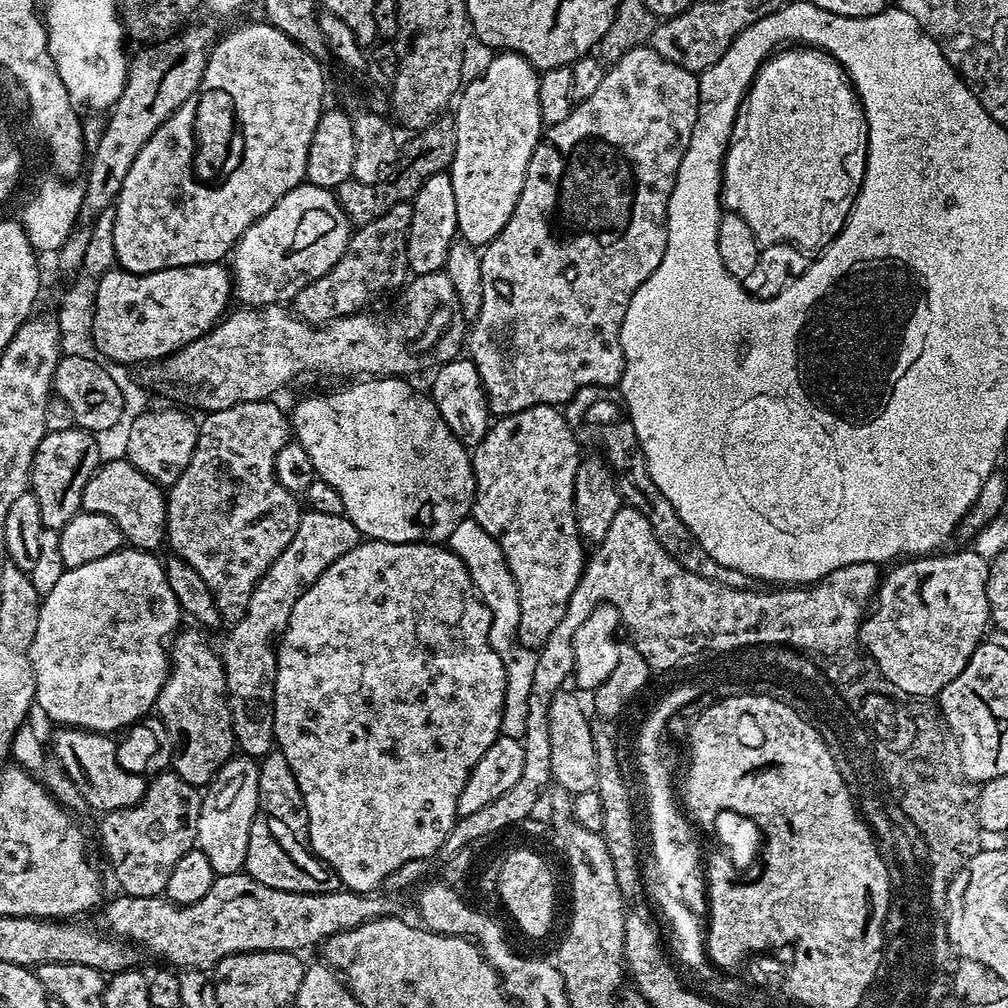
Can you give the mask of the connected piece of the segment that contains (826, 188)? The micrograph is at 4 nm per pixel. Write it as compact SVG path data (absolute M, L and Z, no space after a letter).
M792 46L787 50L780 50L771 58L764 61L752 79L752 85L747 90L736 121L732 127L732 136L728 139L728 151L724 153L724 167L722 169L722 204L725 209L741 215L753 230L754 238L761 246L786 243L801 250L816 248L823 250L844 228L852 207L856 204L856 196L864 181L864 171L868 161L868 119L864 117L864 106L860 103L852 81L844 67L837 60L832 59L827 52L811 46Z

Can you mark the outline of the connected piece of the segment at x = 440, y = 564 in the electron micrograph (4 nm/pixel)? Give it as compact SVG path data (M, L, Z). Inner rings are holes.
M365 539L356 544L354 550L346 550L346 554L342 554L342 558L338 558L338 562L326 566L326 570L322 570L322 578L318 578L318 582L314 582L314 586L310 586L306 590L306 594L302 594L302 598L298 598L298 602L294 602L294 610L290 610L290 622L286 626L284 635L280 637L276 649L274 744L279 752L286 754L286 762L290 762L290 770L294 770L294 778L298 782L298 790L302 794L306 806L308 842L312 846L312 851L316 853L319 860L324 861L331 868L332 873L340 879L341 885L347 891L375 892L383 885L384 880L390 877L390 874L398 870L400 866L415 860L431 861L431 856L435 857L439 853L442 842L446 842L446 834L450 834L450 830L456 825L458 794L462 794L462 786L466 786L466 778L470 778L474 766L478 766L478 758L482 758L482 754L486 754L486 750L490 750L490 746L494 746L496 737L501 735L500 723L502 722L504 695L506 694L506 666L502 666L502 658L498 658L494 646L490 646L491 621L490 610L484 605L484 599L477 594L466 566L453 554L451 548L440 542L399 544L398 542Z

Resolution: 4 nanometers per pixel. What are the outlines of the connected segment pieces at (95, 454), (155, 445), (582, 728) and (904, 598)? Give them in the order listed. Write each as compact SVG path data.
M67 427L61 432L45 432L32 459L30 477L30 490L34 498L38 498L38 511L42 513L45 528L57 530L64 528L66 522L70 522L70 518L81 511L82 490L86 490L86 482L90 482L102 463L100 452L96 449L97 437L82 428Z
M160 408L157 412L144 412L128 428L128 437L124 440L126 459L135 468L142 470L146 478L161 486L171 486L178 482L182 470L194 454L200 429L197 421L191 420L184 412L176 408Z
M561 690L559 692L556 692L554 694L554 698L550 702L550 706L548 707L548 729L550 730L550 766L552 767L553 781L555 781L555 783L559 785L559 787L565 788L566 791L575 794L577 792L581 792L582 790L590 790L591 788L596 787L596 775L598 774L598 765L595 761L594 734L592 733L592 728L594 725L593 721L588 721L589 713L586 711L586 708L586 713L584 713L584 708L582 705L580 705L579 698L575 696L575 694L577 695L577 693L575 691L572 691L573 693L568 691L569 690Z
M976 552L940 555L921 554L892 566L897 568L889 567L875 595L881 601L880 613L864 628L864 638L880 661L883 676L898 690L917 698L939 697L943 688L962 674L966 662L970 662L974 650L985 639L984 631L990 628L986 602L988 560Z

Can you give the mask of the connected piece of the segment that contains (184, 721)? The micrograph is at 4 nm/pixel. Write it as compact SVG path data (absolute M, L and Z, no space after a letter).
M177 631L170 644L168 677L156 699L155 715L166 726L172 747L171 771L177 772L186 782L207 786L227 760L231 760L236 748L232 733L232 711L228 709L228 687L224 681L224 665L220 663L217 649L211 648L196 632Z

